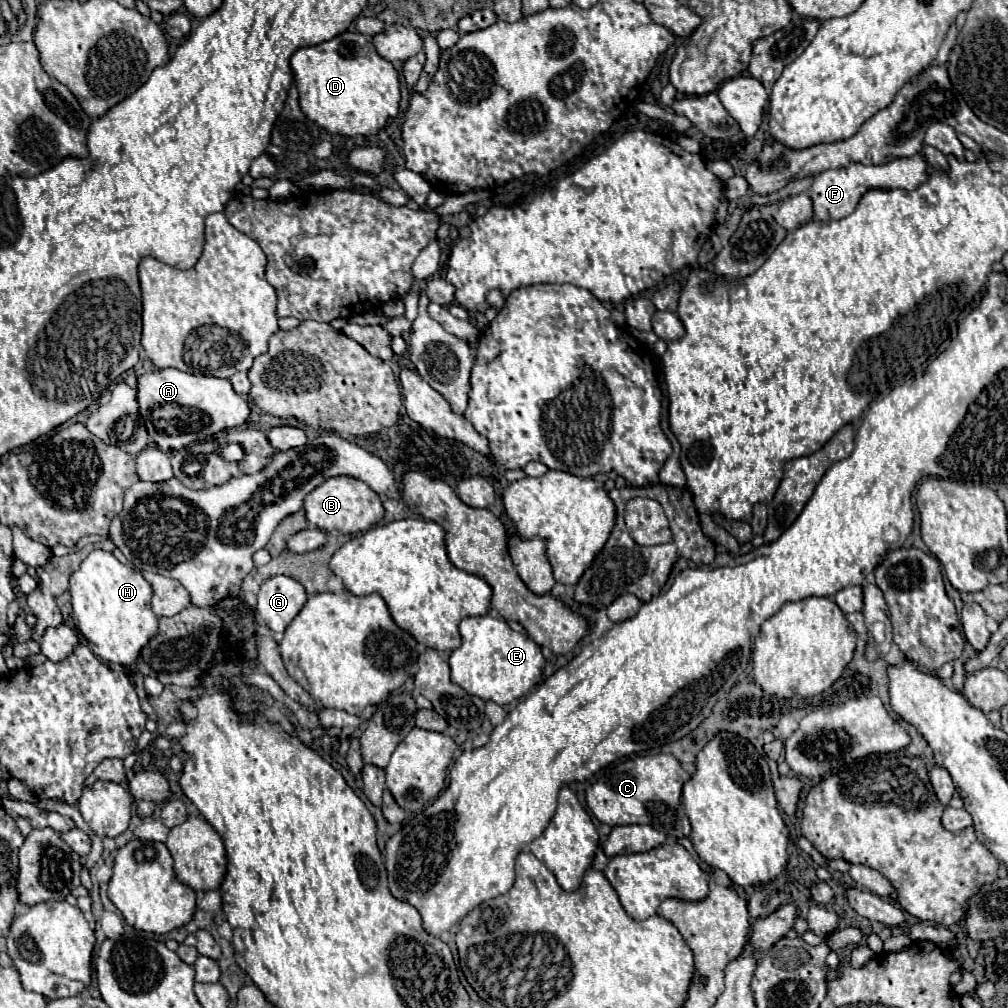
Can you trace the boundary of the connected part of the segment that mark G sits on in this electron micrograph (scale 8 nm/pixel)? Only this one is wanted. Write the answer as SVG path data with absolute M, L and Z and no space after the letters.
M286 575L270 577L258 591L258 615L274 633L284 633L304 603L304 587Z

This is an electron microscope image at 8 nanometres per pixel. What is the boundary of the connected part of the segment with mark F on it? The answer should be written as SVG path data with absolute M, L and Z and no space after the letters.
M914 155L910 159L894 159L886 165L862 165L862 163L850 163L844 169L830 169L814 177L814 183L810 187L810 199L814 205L812 221L832 221L848 217L858 201L860 195L868 189L916 189L926 179L926 167L928 163L922 159L922 155Z

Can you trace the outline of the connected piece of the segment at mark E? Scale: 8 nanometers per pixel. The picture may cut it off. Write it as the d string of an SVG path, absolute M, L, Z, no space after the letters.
M490 615L466 617L460 623L460 635L462 645L452 651L448 665L452 681L460 683L470 695L498 705L510 705L540 681L546 667L542 649L528 635L512 631L504 619L494 619Z

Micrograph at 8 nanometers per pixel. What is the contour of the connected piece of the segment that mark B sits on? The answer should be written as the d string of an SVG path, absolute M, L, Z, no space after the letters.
M352 477L326 479L320 487L306 495L304 511L306 519L322 531L340 531L346 535L364 533L368 531L368 527L374 527L384 517L384 507L378 493L374 493L364 481Z

